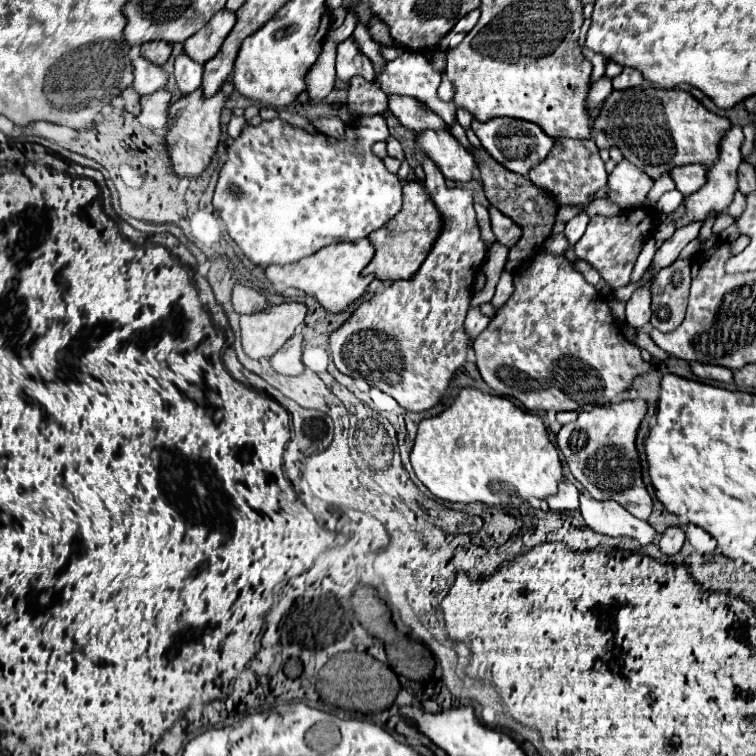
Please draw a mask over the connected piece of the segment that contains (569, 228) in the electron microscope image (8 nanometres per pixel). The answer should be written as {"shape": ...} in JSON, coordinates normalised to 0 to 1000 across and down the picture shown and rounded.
{"shape":[[[767,280],[765,286],[759,286],[759,288],[749,296],[746,310],[749,310],[749,315],[751,315],[751,320],[754,320],[757,325],[770,315],[770,310],[772,310],[772,304],[775,304],[778,294],[780,294],[778,283],[775,283],[775,280]]]}

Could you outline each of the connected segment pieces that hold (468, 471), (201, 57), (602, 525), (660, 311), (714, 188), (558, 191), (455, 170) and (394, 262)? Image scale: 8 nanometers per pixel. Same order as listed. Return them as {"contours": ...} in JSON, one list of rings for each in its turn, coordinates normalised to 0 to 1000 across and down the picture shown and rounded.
{"contours":[[[[611,513],[611,516],[606,519],[606,524],[603,524],[603,529],[601,529],[601,534],[598,534],[595,540],[590,540],[590,542],[587,542],[585,548],[579,548],[579,550],[563,553],[563,556],[558,556],[558,558],[553,561],[553,574],[550,574],[550,585],[548,585],[542,608],[545,608],[545,619],[548,619],[550,630],[553,630],[553,635],[556,635],[574,656],[579,656],[582,661],[590,661],[590,664],[611,664],[611,667],[638,664],[638,667],[646,667],[646,669],[685,669],[685,667],[690,667],[690,664],[698,664],[701,659],[720,661],[720,659],[730,656],[730,653],[735,651],[738,638],[746,635],[738,595],[735,595],[733,587],[728,585],[717,553],[709,550],[709,548],[701,548],[701,545],[685,540],[685,537],[680,537],[672,526],[653,524],[653,521],[643,521],[643,519],[630,516],[630,513]]],[[[302,13],[288,16],[265,42],[259,42],[259,48],[243,56],[243,69],[254,79],[270,85],[280,74],[286,74],[291,58],[296,56],[296,48],[302,48],[302,42],[307,40],[307,32],[312,32],[312,21],[307,16]]],[[[767,653],[767,677],[770,685],[775,685],[775,696],[788,706],[807,712],[833,709],[852,722],[870,709],[857,690],[839,685],[812,661],[783,661],[780,656]]],[[[894,344],[889,352],[878,354],[868,365],[868,376],[862,378],[862,423],[860,429],[873,439],[889,439],[894,437],[905,418],[910,405],[910,389],[913,389],[913,347],[910,344]]],[[[968,167],[963,175],[960,175],[960,180],[958,180],[958,185],[955,185],[955,190],[952,190],[952,209],[950,209],[950,214],[939,222],[939,230],[937,230],[937,241],[931,243],[931,249],[926,249],[923,254],[921,254],[921,259],[907,259],[905,262],[905,283],[892,294],[892,299],[894,302],[905,302],[905,299],[910,299],[910,296],[915,296],[915,294],[931,294],[939,283],[944,283],[944,286],[952,286],[963,272],[966,272],[966,267],[968,267],[968,262],[971,262],[971,254],[976,251],[974,249],[974,228],[976,228],[976,220],[979,220],[979,214],[981,214],[981,206],[979,206],[979,193],[981,193],[981,185],[984,185],[984,180],[981,180],[981,169],[979,167]]],[[[741,183],[741,185],[733,188],[730,201],[725,204],[725,209],[717,217],[712,217],[709,222],[704,222],[701,238],[712,249],[720,249],[728,257],[733,257],[733,262],[741,272],[751,272],[751,270],[775,272],[780,267],[783,257],[802,246],[804,230],[799,225],[799,214],[791,204],[791,196],[788,196],[786,185]]],[[[561,172],[553,177],[553,190],[566,209],[577,212],[587,235],[601,241],[622,241],[630,233],[624,204],[590,172]]],[[[556,241],[534,243],[534,270],[532,278],[513,291],[505,302],[492,307],[487,315],[497,328],[492,347],[484,352],[481,362],[495,362],[503,370],[526,370],[542,368],[556,357],[556,349],[563,344],[563,336],[571,331],[577,312],[582,310],[582,280],[577,280],[577,270]]]]}

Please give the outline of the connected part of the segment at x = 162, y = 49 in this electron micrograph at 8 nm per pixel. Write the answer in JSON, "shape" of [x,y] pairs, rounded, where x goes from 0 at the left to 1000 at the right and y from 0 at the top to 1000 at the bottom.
{"shape":[[[193,56],[185,69],[198,82],[214,87],[225,77],[225,71],[228,71],[228,58],[222,58],[222,56]]]}

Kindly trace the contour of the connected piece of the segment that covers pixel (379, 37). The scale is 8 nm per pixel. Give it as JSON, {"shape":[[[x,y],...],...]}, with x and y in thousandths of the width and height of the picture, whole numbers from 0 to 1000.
{"shape":[[[500,24],[489,26],[489,45],[505,61],[524,61],[524,56],[519,53],[519,48],[513,42],[513,34],[505,26],[500,26]]]}

